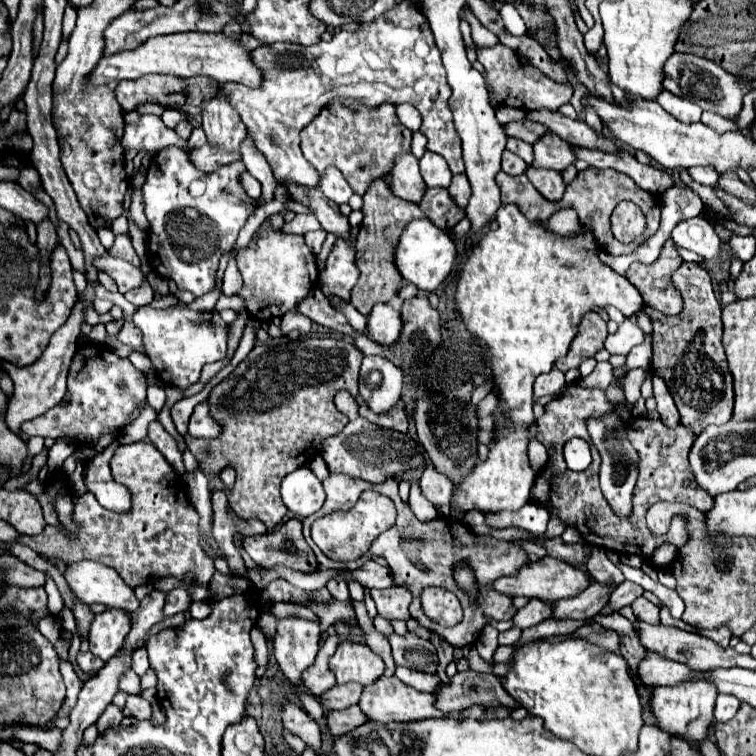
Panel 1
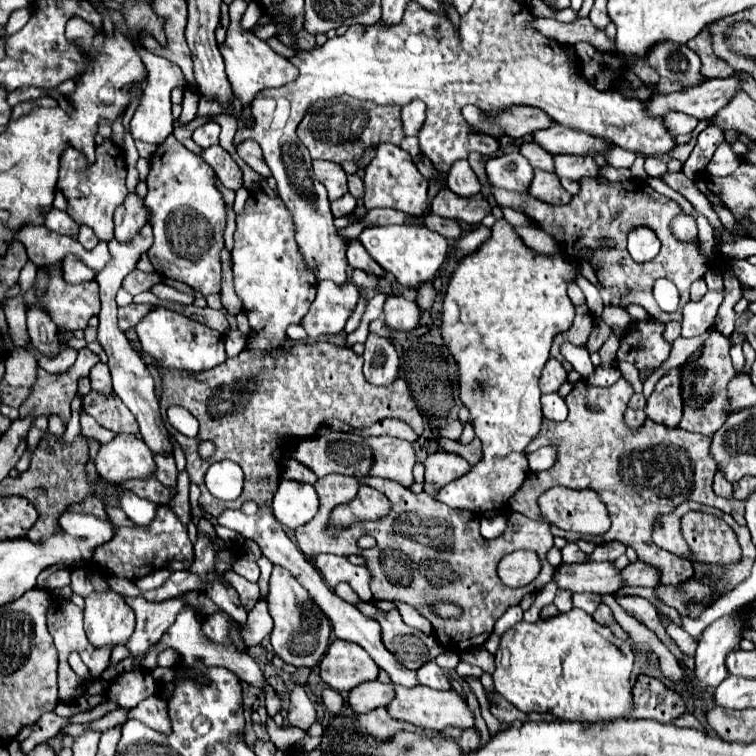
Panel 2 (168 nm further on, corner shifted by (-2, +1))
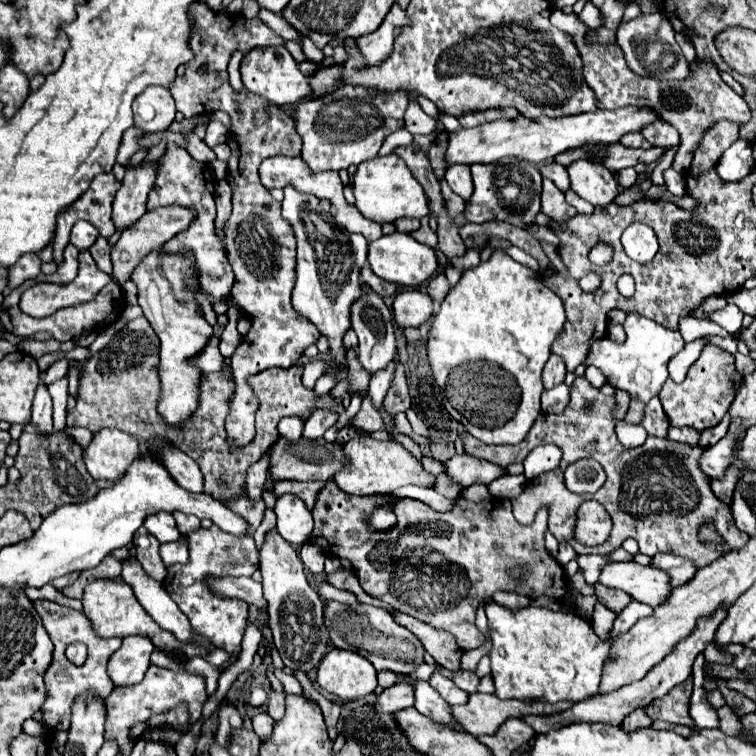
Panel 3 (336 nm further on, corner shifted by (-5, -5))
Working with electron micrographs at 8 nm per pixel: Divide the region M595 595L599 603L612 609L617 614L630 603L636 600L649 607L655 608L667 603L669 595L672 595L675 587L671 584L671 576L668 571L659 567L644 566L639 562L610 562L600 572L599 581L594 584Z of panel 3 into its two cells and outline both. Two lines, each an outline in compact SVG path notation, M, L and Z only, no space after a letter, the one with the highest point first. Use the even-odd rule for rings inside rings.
M610 562L600 572L599 582L620 589L633 600L655 608L667 603L675 587L668 571L659 567L644 566L639 562Z
M596 581L596 584L594 584L594 589L596 598L598 599L597 601L608 607L608 609L612 609L612 611L617 614L620 614L620 611L622 611L630 601L633 601L628 593L620 589L610 588L599 581Z

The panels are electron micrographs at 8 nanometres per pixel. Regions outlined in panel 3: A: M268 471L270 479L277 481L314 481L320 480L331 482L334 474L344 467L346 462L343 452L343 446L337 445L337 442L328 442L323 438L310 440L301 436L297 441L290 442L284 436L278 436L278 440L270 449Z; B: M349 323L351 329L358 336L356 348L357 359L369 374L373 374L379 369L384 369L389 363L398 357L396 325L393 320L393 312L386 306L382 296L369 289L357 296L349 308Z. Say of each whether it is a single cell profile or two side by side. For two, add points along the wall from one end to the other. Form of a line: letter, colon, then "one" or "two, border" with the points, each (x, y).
A: one
B: one

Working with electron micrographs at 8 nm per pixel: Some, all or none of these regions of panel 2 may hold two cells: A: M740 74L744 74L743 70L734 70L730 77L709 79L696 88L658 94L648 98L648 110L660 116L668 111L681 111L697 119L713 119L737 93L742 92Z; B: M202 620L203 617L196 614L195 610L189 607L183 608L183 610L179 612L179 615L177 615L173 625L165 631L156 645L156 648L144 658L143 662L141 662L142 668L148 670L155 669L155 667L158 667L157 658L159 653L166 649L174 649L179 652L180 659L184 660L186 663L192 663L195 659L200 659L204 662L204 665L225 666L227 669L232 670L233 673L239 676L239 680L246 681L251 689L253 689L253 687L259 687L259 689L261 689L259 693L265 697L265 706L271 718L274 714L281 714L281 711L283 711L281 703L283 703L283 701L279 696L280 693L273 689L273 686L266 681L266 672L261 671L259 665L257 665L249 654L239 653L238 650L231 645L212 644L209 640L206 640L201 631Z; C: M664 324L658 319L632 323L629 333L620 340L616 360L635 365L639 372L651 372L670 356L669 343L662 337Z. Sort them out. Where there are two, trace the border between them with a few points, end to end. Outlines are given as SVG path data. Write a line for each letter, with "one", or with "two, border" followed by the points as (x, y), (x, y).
A: one
B: one
C: one

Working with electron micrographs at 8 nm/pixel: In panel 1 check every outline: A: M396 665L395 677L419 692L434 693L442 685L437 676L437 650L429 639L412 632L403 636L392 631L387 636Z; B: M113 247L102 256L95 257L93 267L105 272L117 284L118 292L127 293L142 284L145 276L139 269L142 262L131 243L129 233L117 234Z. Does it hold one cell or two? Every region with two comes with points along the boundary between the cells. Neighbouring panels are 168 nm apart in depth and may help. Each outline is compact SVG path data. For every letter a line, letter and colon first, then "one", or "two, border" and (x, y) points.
A: two, border (396, 666), (402, 665), (417, 671), (435, 673)
B: two, border (106, 252), (121, 257), (138, 267)

